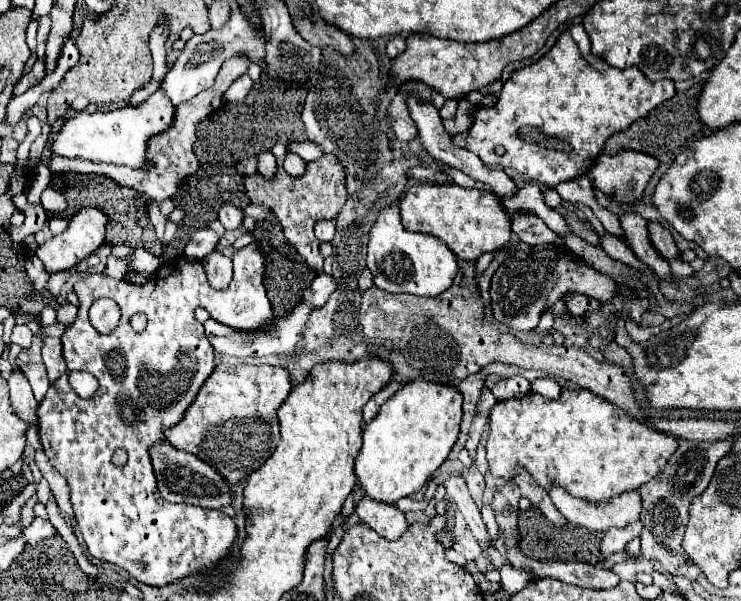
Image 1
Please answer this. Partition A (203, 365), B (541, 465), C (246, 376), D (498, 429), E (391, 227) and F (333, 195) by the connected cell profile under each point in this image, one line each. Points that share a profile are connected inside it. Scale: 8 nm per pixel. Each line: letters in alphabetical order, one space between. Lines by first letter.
A
B D
C
E
F

